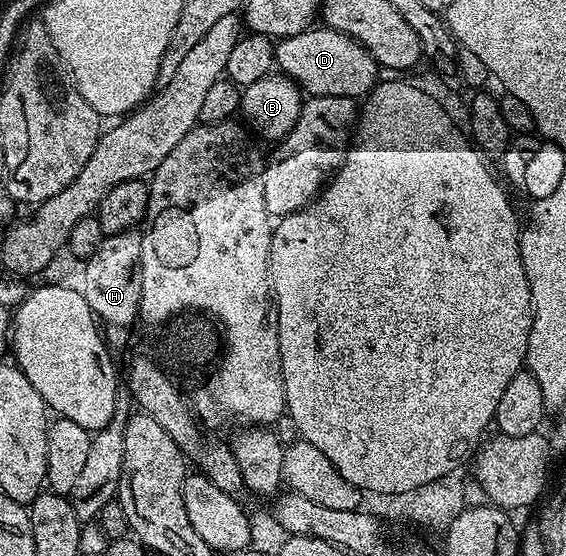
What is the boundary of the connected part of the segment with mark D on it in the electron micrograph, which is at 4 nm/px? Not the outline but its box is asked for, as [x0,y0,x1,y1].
[274,25,380,100]

